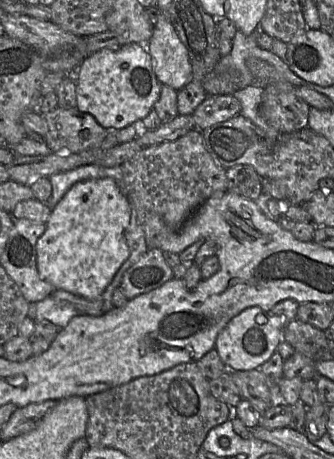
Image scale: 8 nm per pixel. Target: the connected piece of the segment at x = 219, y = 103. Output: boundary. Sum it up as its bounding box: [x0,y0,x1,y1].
[193,95,241,131]

